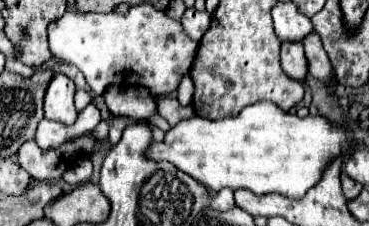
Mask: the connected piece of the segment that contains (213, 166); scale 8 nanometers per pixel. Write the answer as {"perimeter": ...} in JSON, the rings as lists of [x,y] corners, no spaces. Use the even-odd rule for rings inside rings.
{"perimeter":[[[261,101],[247,105],[237,117],[227,117],[219,121],[193,115],[191,119],[185,119],[179,125],[171,127],[161,143],[153,141],[147,155],[153,161],[173,163],[177,169],[185,171],[187,175],[191,175],[193,179],[197,179],[199,183],[203,183],[207,189],[213,191],[229,187],[233,191],[249,189],[257,195],[281,193],[293,199],[301,199],[307,193],[307,189],[311,189],[323,177],[323,171],[343,153],[349,141],[349,133],[353,131],[349,131],[347,125],[337,125],[323,115],[299,117],[279,109],[275,103]]]}

